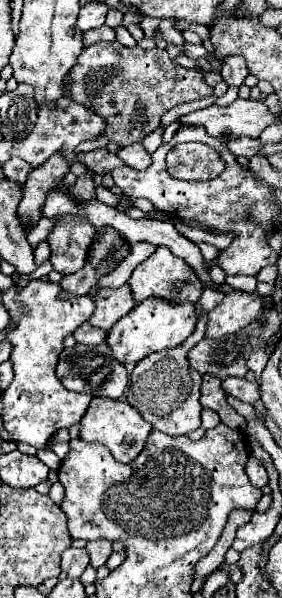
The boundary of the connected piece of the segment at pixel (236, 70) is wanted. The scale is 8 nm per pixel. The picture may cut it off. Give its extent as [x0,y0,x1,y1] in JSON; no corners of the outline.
[220,57,248,87]

